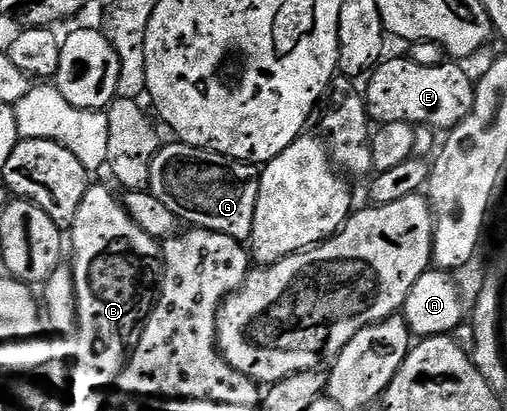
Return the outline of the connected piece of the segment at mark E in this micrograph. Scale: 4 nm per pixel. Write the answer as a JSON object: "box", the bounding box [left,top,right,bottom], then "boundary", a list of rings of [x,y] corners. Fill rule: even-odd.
{"box":[364,56,476,132],"boundary":[[[408,56],[388,58],[373,67],[370,83],[364,86],[366,112],[371,123],[408,122],[449,132],[472,112],[476,82],[464,76],[457,61],[447,60],[436,68],[424,68]]]}

